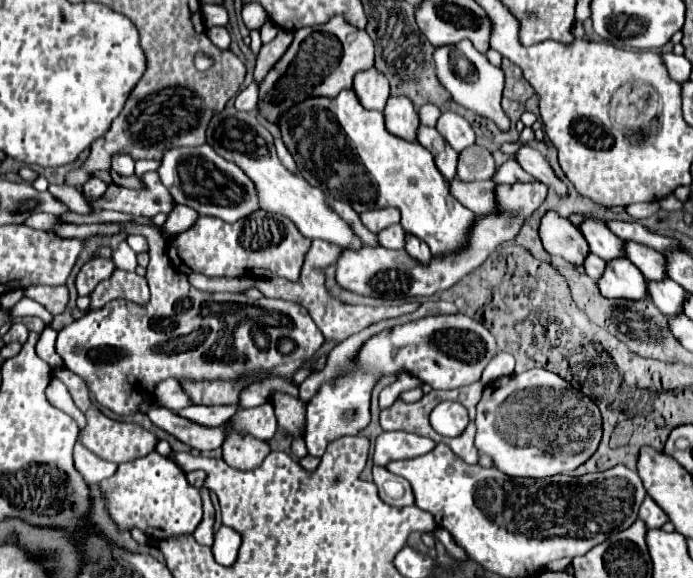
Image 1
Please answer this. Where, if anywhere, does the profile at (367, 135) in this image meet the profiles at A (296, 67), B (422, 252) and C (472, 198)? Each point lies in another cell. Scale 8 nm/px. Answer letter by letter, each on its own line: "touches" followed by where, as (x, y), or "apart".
A: touches (310, 97)
B: touches (422, 240)
C: touches (459, 201)

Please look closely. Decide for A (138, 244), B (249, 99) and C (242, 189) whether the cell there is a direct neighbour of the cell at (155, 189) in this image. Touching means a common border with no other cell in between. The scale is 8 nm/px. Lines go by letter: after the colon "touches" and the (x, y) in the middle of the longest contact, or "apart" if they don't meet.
A: apart
B: apart
C: touches (166, 187)

